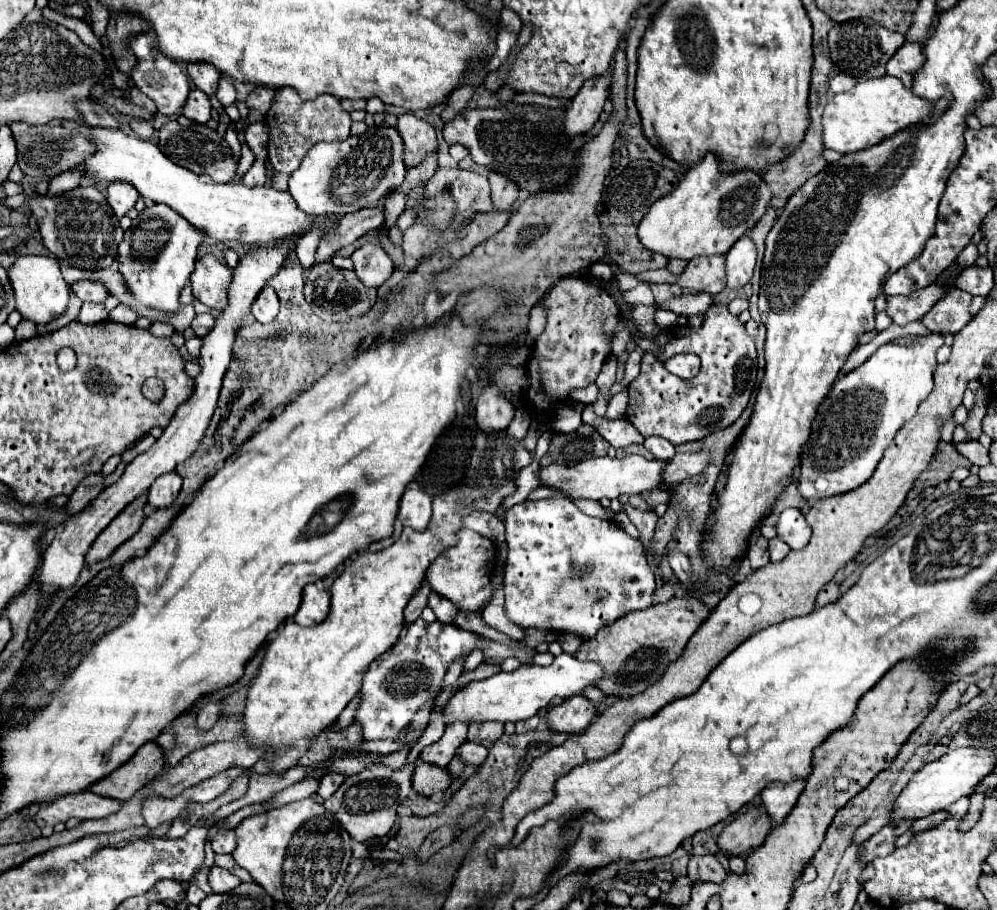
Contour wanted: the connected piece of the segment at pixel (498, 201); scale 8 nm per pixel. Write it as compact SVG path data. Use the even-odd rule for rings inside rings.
M489 174L489 182L491 182L491 196L493 196L493 204L499 210L509 210L519 194L519 188L515 186L515 182L511 182L505 174Z

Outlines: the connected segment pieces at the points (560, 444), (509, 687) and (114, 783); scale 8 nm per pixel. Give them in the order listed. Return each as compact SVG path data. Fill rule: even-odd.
M581 424L581 428L573 434L553 434L553 444L549 446L549 462L575 466L587 458L607 454L609 442L589 424Z
M561 654L555 658L551 666L519 666L513 672L499 672L481 682L469 682L465 688L457 690L453 698L445 706L445 724L461 720L461 722L517 722L535 716L541 708L549 706L553 698L571 698L575 694L583 694L585 688L597 686L603 680L603 666L589 660L577 660L573 654Z
M147 742L135 752L135 756L129 762L125 762L99 782L91 784L89 792L127 802L137 790L141 790L145 784L157 778L157 774L163 768L163 762L165 752L161 758L161 748L155 742Z

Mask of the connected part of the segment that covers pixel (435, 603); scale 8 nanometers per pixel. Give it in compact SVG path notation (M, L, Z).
M431 592L431 596L429 596L429 608L435 612L437 620L441 620L441 622L453 622L453 618L457 614L457 608L453 606L453 602L441 598L437 592Z

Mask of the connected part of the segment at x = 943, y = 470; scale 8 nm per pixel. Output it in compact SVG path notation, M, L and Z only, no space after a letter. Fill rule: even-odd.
M939 442L939 450L937 450L935 460L933 460L931 466L917 478L915 488L937 486L937 484L943 482L943 480L949 480L949 478L951 478L951 472L953 472L957 466L969 468L971 462L957 452L955 442Z

